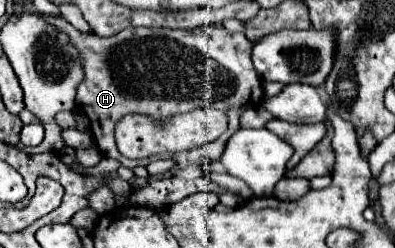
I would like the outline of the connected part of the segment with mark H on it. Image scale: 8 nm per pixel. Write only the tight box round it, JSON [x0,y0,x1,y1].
[46,17,262,169]

